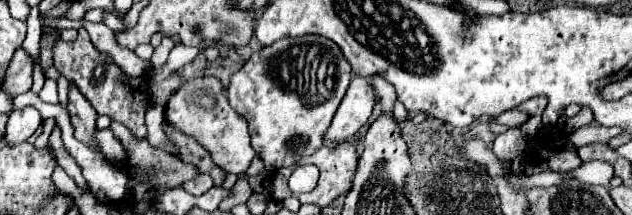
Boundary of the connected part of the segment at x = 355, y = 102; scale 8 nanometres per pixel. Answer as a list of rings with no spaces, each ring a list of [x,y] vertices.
[[[354,76],[346,96],[342,98],[342,104],[338,106],[338,112],[330,124],[330,128],[324,134],[324,140],[328,142],[344,142],[350,140],[370,118],[374,108],[374,90],[368,84],[366,78]]]

